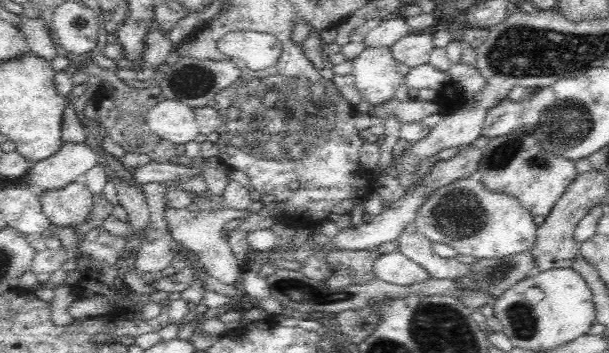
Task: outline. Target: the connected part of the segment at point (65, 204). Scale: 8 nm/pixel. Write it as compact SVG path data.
M77 180L62 189L40 193L41 208L50 223L62 228L84 223L92 211L94 194L82 180Z

